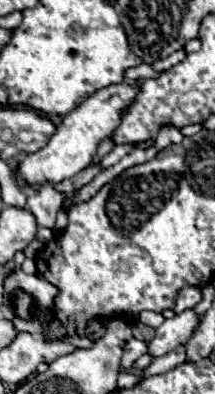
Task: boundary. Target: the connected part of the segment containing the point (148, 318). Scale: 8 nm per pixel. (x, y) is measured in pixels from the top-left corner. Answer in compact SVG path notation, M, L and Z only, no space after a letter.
M140 311L140 313L136 313L136 321L140 321L144 325L150 325L150 327L156 329L164 321L164 317L160 313L154 313L154 311Z

